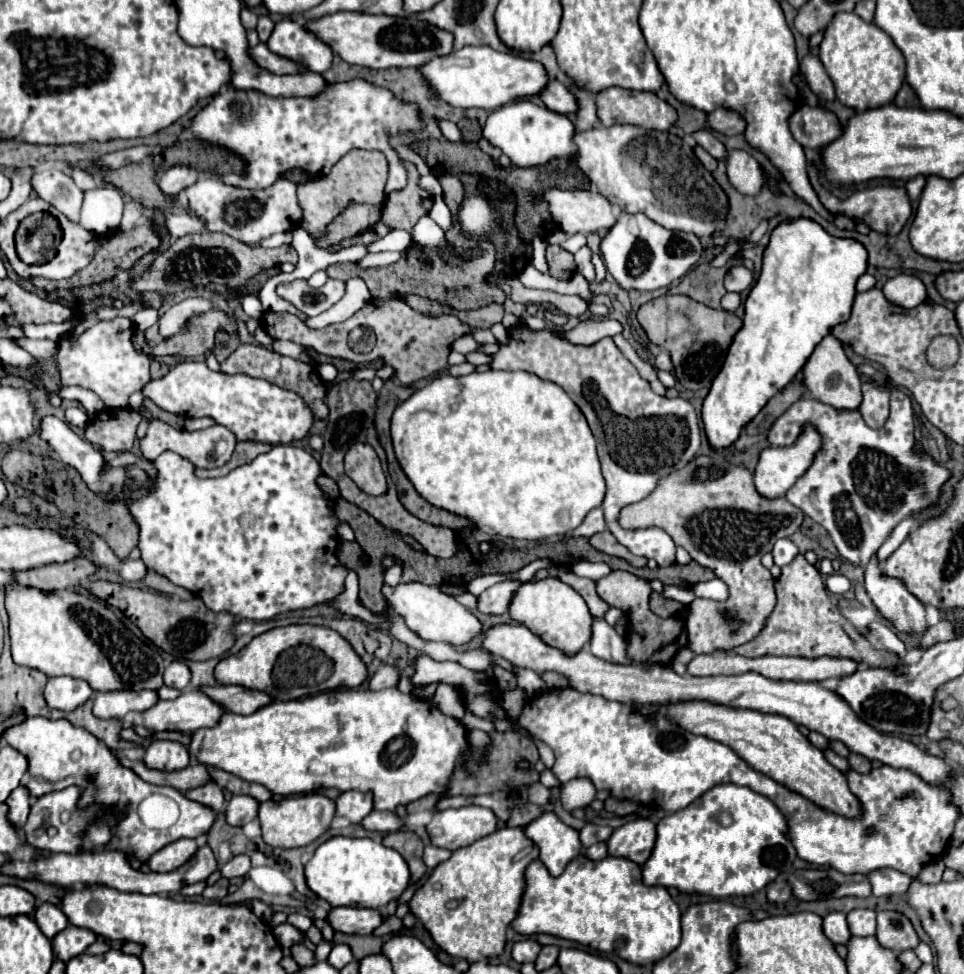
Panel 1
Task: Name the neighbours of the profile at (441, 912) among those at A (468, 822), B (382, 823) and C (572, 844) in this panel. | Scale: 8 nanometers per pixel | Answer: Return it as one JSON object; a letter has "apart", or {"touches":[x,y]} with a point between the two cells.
{"A":{"touches":[475,840]},"B":"apart","C":{"touches":[532,841]}}

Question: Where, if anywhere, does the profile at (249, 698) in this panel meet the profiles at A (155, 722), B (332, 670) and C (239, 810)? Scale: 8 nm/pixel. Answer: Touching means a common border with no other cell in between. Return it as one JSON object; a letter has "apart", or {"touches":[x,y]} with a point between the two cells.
{"A":{"touches":[213,699]},"B":{"touches":[247,687]},"C":"apart"}

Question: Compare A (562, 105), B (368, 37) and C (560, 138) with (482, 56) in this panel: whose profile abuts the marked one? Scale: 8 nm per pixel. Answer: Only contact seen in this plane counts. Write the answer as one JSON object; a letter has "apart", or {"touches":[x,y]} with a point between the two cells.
{"A":{"touches":[544,87]},"B":{"touches":[434,58]},"C":{"touches":[507,103]}}

